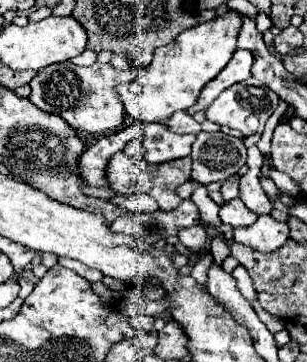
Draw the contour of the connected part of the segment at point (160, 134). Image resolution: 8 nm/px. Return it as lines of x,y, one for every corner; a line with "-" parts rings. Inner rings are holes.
142,122
140,126
144,128
146,160
150,160
152,164
190,156
192,142
196,140
194,134
176,134
166,124
160,122

